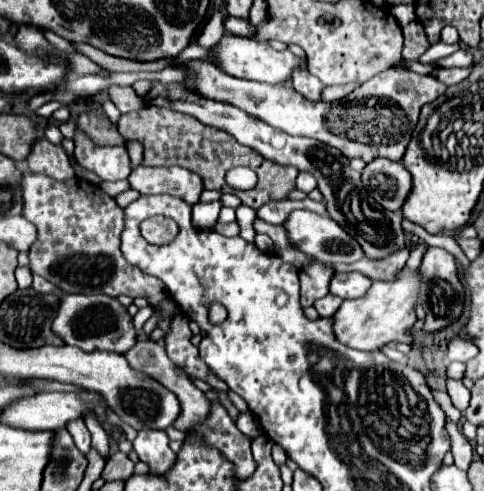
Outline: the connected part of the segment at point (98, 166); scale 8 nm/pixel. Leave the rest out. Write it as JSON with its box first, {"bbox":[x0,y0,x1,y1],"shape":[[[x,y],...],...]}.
{"bbox":[73,129,131,181],"shape":[[[79,129],[73,141],[75,141],[75,159],[83,169],[95,173],[103,181],[117,181],[129,177],[131,167],[125,145],[97,147]]]}

